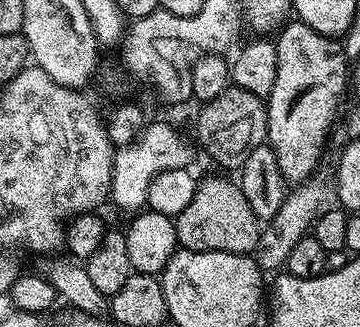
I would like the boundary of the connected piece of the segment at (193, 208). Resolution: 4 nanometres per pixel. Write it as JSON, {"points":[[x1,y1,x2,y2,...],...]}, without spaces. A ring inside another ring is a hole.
{"points":[[208,178,197,185,186,208,174,218,176,241,185,250,198,252,230,252,251,255,255,251,262,223,254,216,254,208,246,204,239,185,228,178]]}

